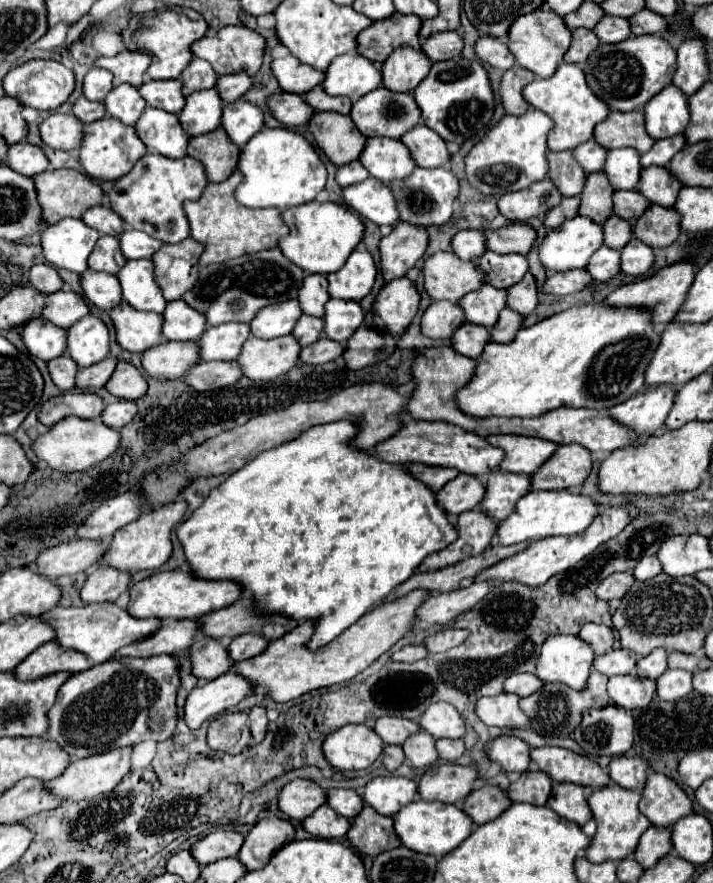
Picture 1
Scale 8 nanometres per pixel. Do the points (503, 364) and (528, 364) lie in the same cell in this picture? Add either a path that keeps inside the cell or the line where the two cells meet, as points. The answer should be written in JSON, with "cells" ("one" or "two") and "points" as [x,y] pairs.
{"cells":"one","points":[[515,365]]}

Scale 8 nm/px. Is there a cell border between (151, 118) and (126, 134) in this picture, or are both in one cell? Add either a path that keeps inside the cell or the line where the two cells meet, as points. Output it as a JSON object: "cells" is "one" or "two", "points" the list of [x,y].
{"cells":"two","points":[[135,126],[136,131],[138,132],[138,137],[144,142],[144,145],[146,145],[148,151]]}

